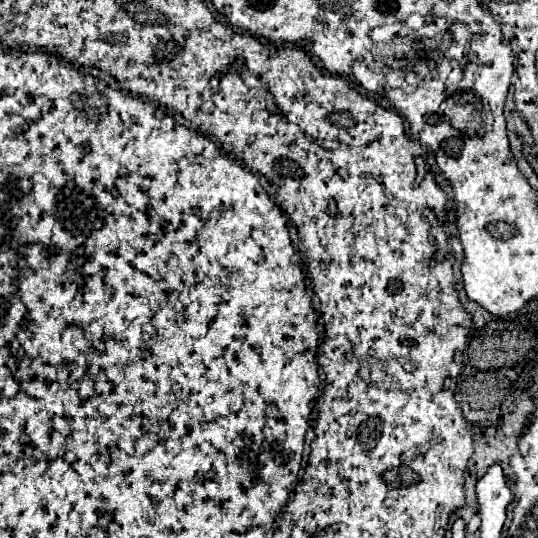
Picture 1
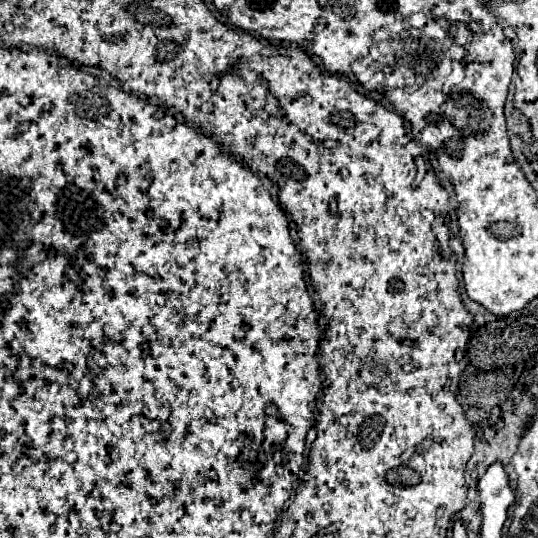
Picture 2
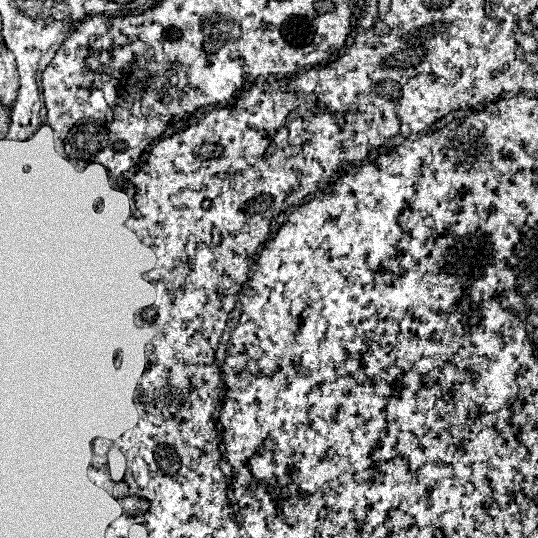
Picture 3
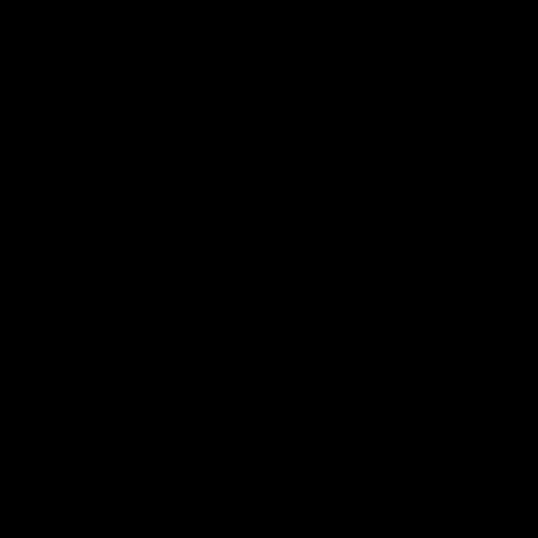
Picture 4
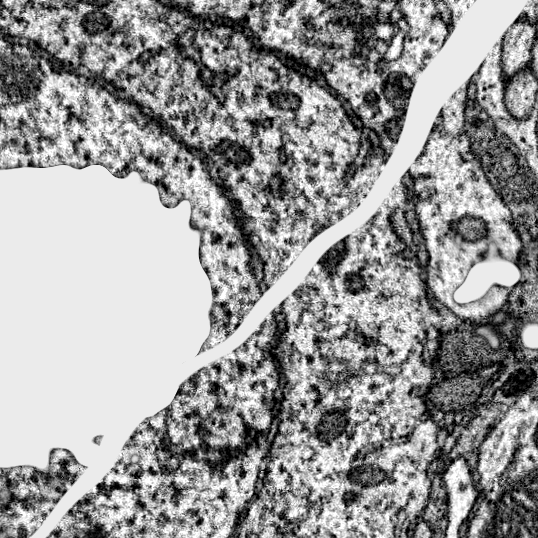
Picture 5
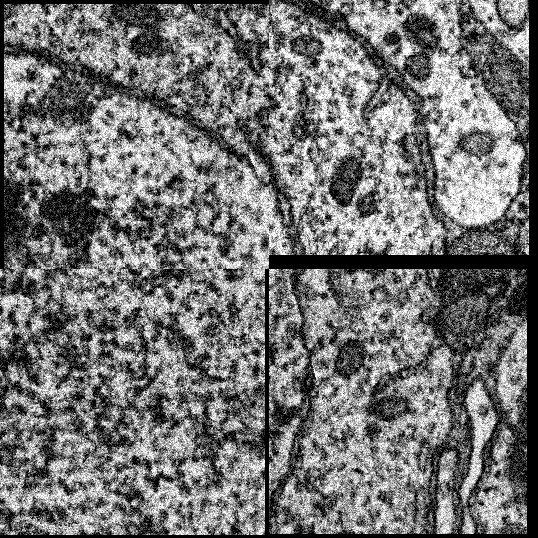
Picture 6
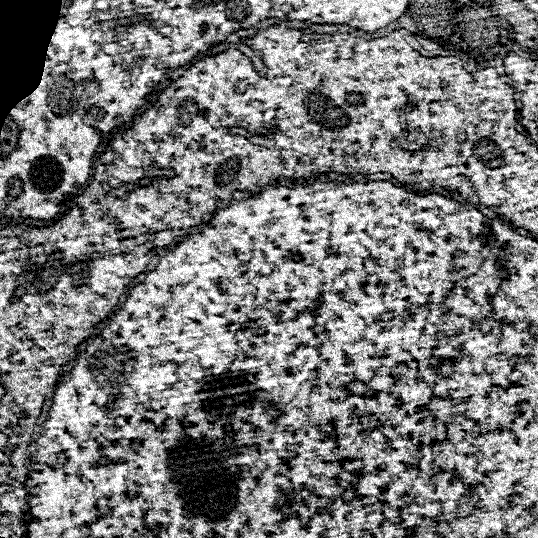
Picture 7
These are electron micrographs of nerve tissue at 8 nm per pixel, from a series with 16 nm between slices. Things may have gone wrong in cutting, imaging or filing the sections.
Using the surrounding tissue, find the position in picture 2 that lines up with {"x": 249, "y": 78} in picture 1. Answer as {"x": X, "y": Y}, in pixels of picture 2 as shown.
{"x": 249, "y": 78}

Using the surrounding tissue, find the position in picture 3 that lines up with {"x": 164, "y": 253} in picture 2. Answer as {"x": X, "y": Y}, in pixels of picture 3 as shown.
{"x": 382, "y": 293}

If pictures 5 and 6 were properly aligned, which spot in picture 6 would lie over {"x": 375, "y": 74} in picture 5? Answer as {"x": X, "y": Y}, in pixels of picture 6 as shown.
{"x": 395, "y": 15}

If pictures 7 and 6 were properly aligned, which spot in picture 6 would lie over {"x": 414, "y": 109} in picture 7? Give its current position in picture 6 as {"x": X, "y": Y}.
{"x": 371, "y": 274}

